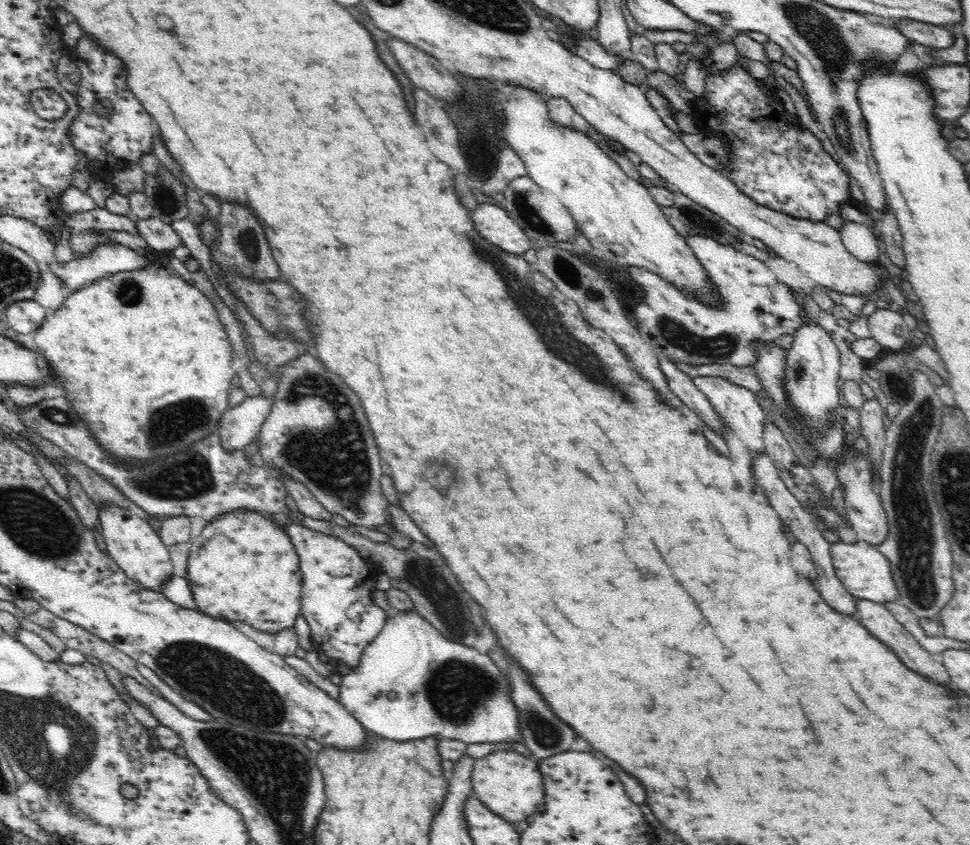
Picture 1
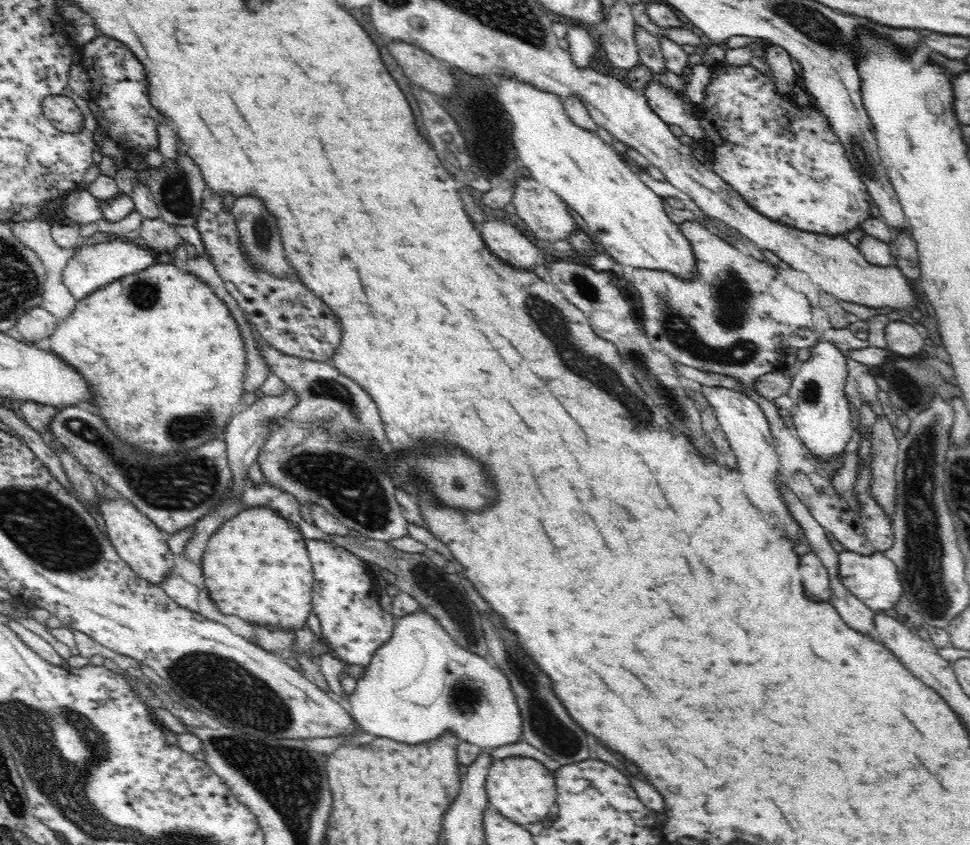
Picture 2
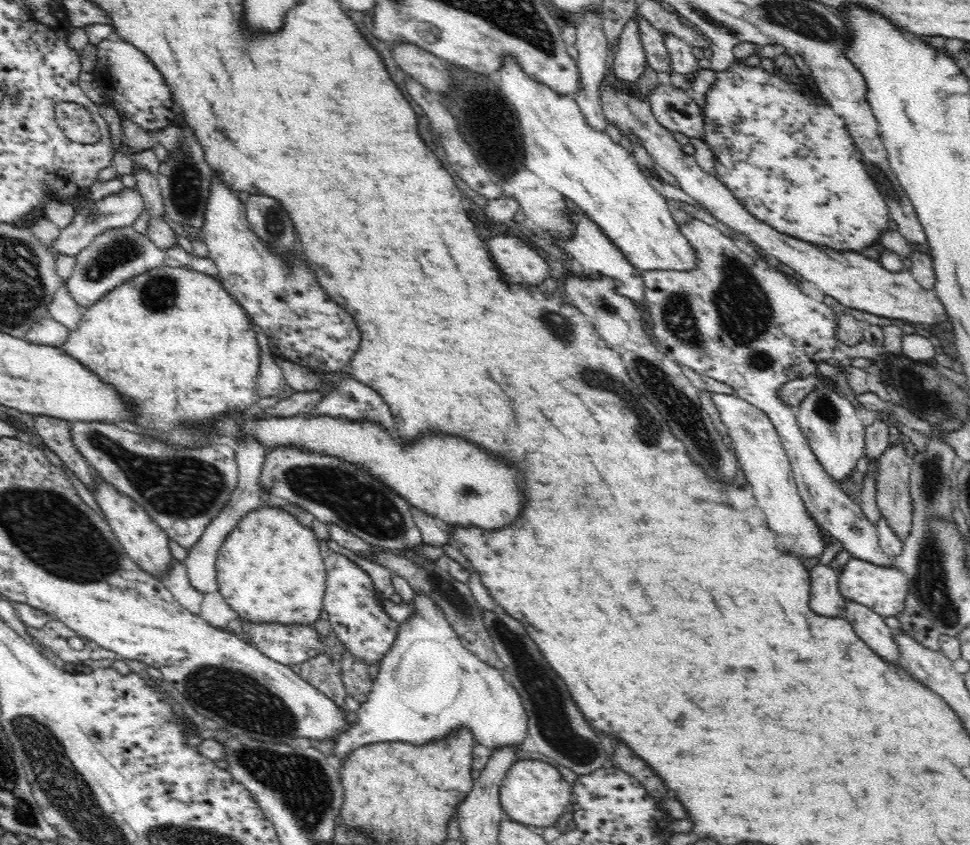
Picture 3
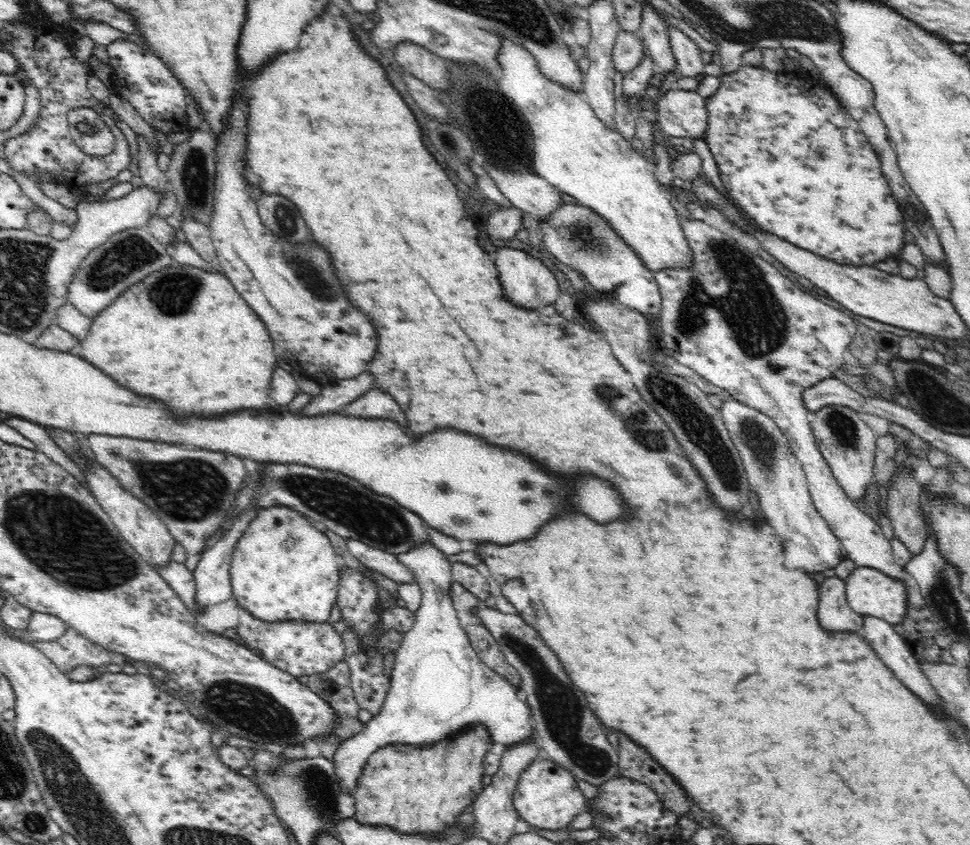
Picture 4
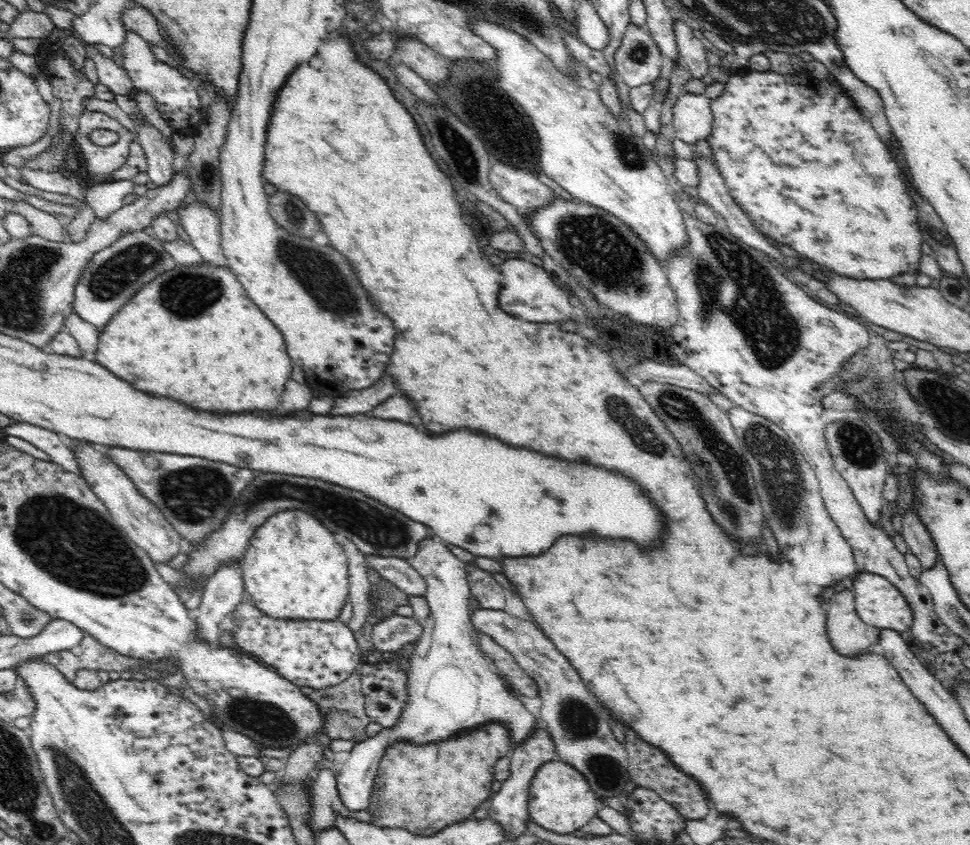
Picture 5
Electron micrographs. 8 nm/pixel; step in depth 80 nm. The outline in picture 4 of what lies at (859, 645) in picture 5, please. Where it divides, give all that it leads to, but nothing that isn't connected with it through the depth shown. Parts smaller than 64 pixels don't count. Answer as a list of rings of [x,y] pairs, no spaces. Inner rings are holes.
[[[836,576],[818,580],[818,618],[826,630],[863,636],[863,619],[852,610],[845,594],[845,582]]]

